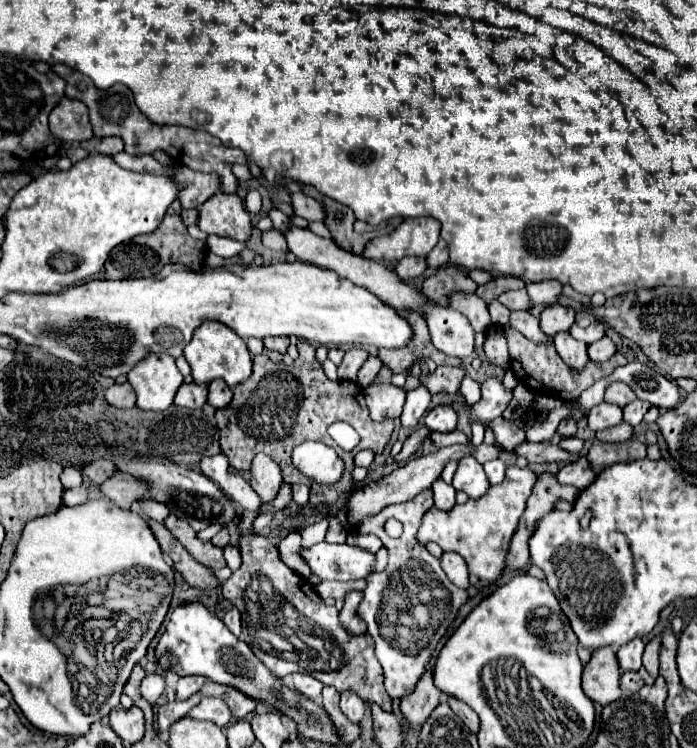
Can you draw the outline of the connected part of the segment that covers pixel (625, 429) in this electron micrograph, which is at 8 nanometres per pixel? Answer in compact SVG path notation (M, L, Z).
M621 422L619 426L597 432L597 440L601 440L601 442L625 442L631 436L633 436L633 428L627 422Z

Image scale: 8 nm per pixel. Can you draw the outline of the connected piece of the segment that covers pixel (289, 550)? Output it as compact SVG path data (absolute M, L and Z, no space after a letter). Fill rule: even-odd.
M299 531L290 532L279 542L279 558L293 572L301 574L303 578L311 576L311 570L309 570L307 562L301 558L301 534L299 534Z

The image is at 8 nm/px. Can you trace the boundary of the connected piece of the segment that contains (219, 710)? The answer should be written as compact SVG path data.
M203 698L201 704L195 706L187 716L193 720L209 720L209 722L217 724L219 728L223 728L231 720L231 712L217 698Z

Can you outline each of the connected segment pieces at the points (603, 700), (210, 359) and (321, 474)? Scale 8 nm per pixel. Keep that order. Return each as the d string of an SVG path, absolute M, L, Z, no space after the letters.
M611 646L599 648L591 654L589 664L583 668L583 692L601 706L611 704L621 698L619 678L621 670L615 650Z
M203 322L203 326L195 330L193 340L185 346L185 360L189 362L193 380L197 384L209 384L215 378L223 378L233 388L251 376L251 354L245 340L221 322Z
M303 442L293 450L293 464L311 480L333 484L341 478L343 460L333 448L319 442Z

